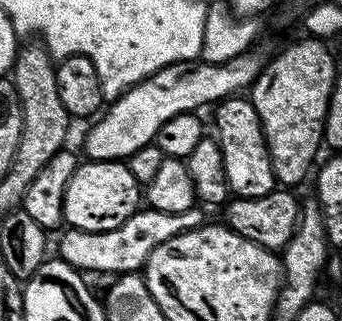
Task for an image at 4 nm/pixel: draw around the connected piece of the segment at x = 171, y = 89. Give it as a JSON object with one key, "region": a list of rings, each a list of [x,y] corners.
{"region":[[[248,50],[220,64],[206,64],[199,58],[182,60],[146,76],[140,84],[133,85],[122,96],[112,99],[109,104],[111,109],[107,108],[94,121],[96,124],[87,132],[86,155],[93,160],[126,161],[135,152],[150,145],[157,130],[161,130],[169,118],[177,118],[177,114],[186,112],[198,113],[199,108],[206,104],[215,106],[227,97],[250,89],[265,67],[265,57],[255,51]]]}

